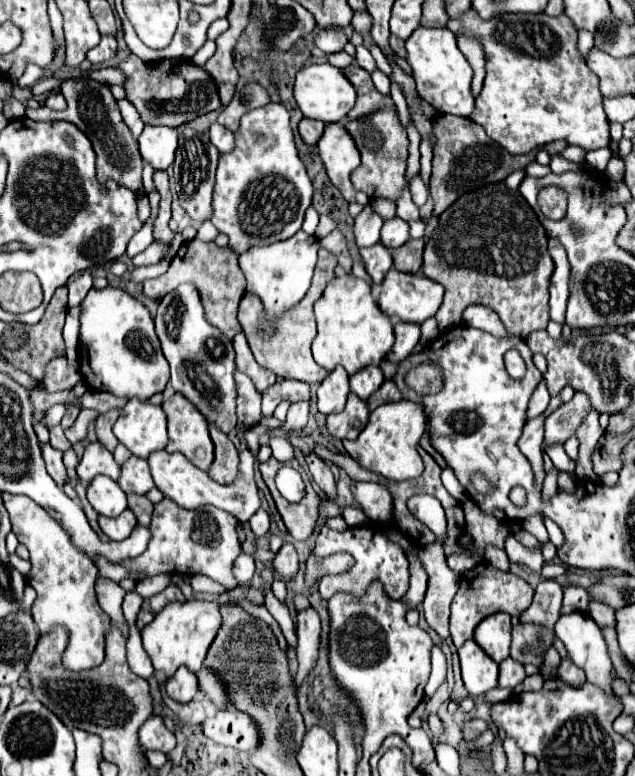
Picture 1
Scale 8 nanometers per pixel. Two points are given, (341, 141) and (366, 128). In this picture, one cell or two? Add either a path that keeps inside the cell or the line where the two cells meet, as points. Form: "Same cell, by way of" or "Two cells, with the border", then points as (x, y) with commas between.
Two cells, with the border (345, 120), (346, 130), (352, 136), (361, 154), (361, 164), (352, 172), (351, 181), (354, 188), (365, 192), (370, 200)

